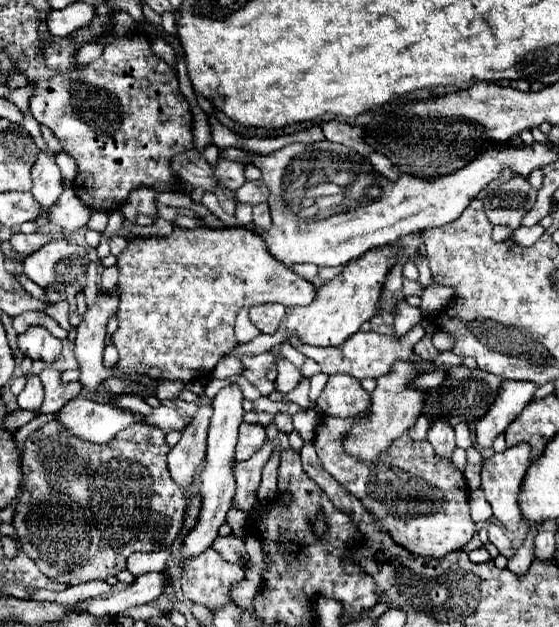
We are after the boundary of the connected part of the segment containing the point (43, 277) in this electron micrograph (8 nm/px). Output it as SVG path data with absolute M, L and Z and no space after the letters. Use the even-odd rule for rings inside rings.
M63 239L43 245L39 251L27 255L25 261L23 261L25 275L31 281L35 281L43 289L53 289L53 291L63 293L65 299L69 299L69 303L73 303L75 297L85 289L87 265L89 265L89 257L87 257L85 247L69 243L69 241L63 241ZM47 285L55 285L55 287L47 287Z

